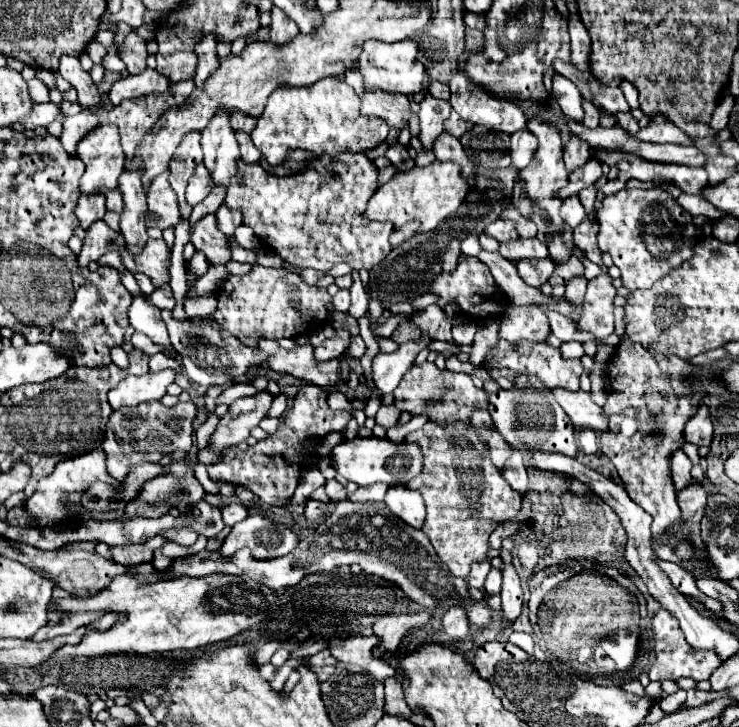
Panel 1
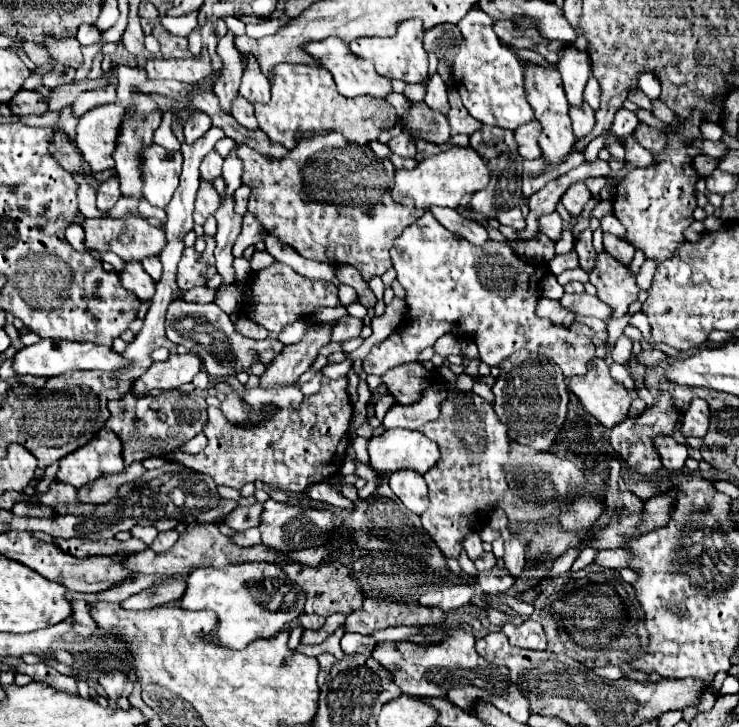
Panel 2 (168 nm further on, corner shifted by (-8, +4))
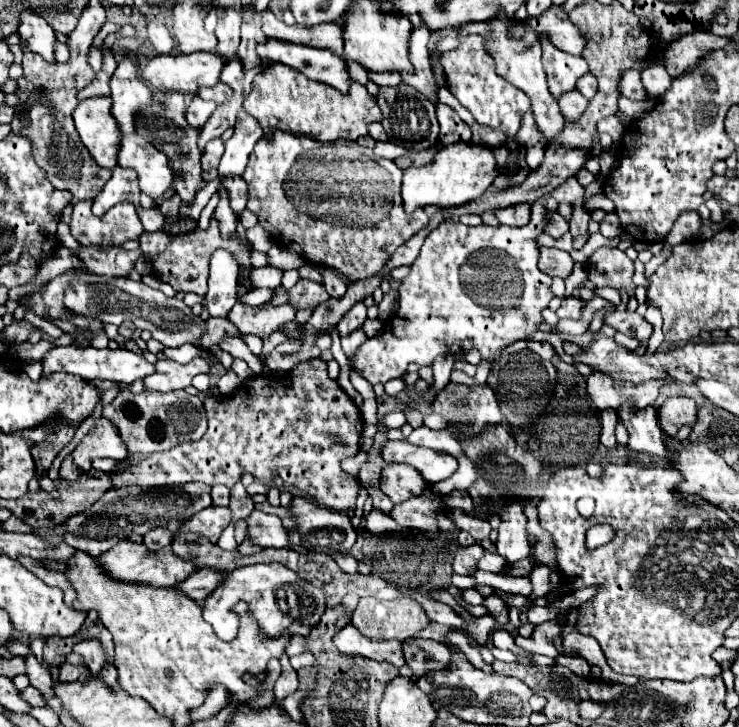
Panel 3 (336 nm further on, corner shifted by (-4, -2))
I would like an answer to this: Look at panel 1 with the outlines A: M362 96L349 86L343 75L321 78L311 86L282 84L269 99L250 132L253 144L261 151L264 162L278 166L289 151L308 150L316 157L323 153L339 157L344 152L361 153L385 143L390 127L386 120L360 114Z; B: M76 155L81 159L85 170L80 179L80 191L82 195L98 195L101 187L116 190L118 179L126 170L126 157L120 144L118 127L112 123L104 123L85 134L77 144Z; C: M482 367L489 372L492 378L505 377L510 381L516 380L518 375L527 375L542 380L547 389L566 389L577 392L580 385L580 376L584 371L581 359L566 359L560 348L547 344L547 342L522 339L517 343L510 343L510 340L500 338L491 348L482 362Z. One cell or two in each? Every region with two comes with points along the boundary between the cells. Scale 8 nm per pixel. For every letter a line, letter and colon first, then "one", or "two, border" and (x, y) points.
A: one
B: one
C: one

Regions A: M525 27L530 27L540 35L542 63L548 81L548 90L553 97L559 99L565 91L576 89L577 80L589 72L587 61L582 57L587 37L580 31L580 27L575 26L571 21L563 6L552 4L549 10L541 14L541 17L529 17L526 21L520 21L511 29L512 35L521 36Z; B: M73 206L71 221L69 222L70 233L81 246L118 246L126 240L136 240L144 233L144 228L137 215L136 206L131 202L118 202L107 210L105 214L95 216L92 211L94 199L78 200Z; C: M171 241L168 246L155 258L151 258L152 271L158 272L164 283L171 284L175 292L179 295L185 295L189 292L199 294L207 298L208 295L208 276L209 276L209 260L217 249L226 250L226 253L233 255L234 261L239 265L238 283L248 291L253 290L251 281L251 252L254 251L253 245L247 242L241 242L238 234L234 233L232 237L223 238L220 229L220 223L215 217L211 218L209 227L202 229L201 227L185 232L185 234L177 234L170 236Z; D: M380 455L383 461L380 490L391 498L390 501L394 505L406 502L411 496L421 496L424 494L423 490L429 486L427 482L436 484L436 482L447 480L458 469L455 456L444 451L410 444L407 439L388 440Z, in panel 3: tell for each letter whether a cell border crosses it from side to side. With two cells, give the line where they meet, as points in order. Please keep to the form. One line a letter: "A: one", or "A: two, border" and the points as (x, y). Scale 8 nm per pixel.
A: two, border (540, 35), (545, 34), (558, 49), (566, 53), (581, 55)
B: one
C: one
D: two, border (383, 464), (386, 462), (396, 462), (412, 465), (427, 481)

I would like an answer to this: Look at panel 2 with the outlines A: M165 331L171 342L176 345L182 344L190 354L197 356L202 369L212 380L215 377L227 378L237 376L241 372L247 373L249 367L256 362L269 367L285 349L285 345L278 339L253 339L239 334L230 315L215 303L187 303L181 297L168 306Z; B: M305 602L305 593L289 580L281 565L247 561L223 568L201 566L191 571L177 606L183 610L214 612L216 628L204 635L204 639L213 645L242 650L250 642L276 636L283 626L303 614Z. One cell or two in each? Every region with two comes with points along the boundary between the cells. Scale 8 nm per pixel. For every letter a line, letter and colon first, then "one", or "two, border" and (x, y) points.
A: one
B: one

